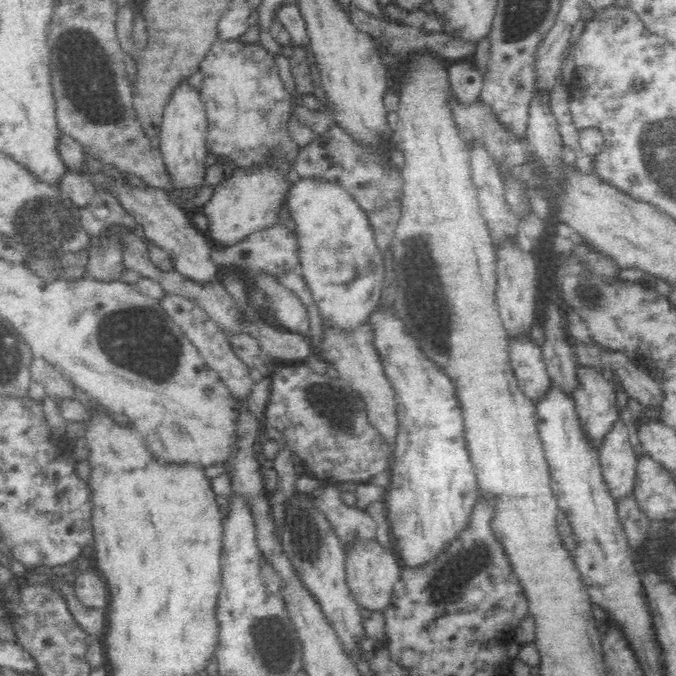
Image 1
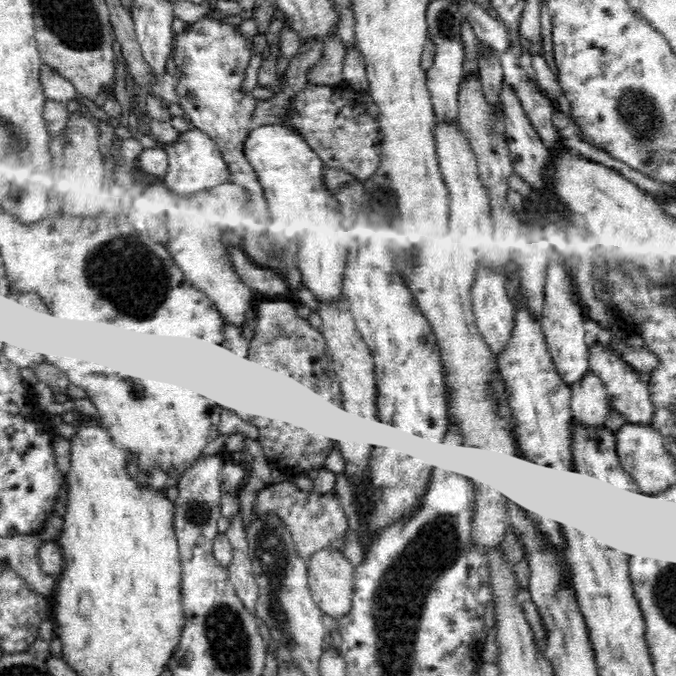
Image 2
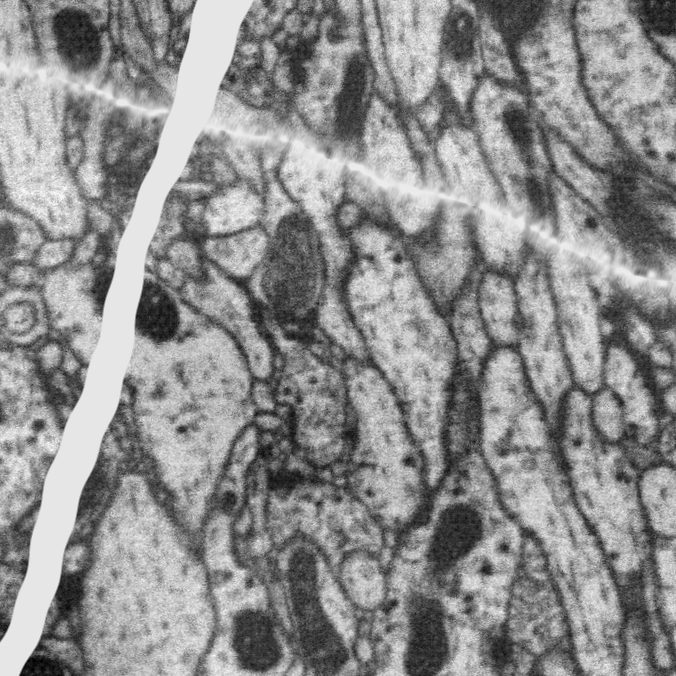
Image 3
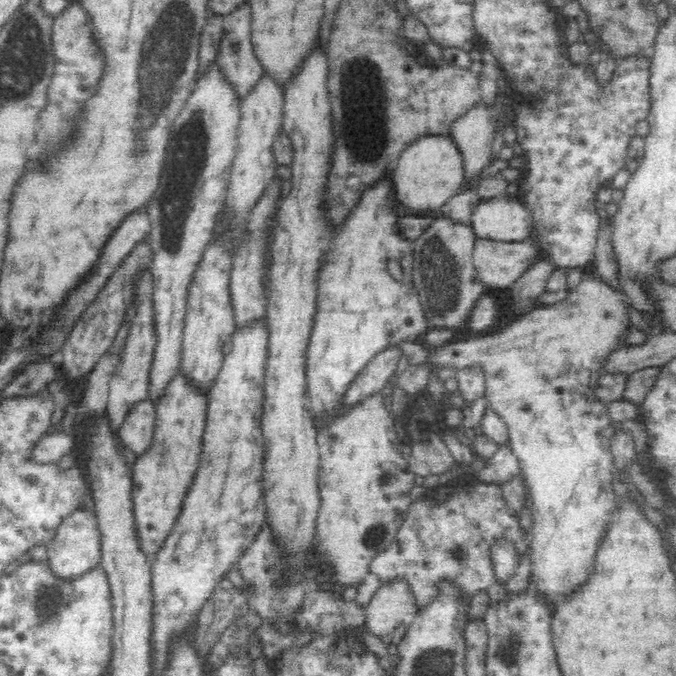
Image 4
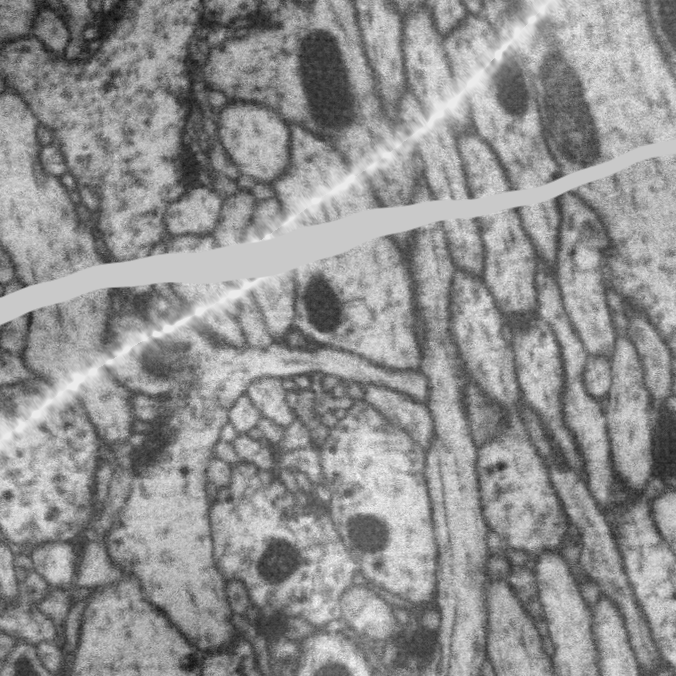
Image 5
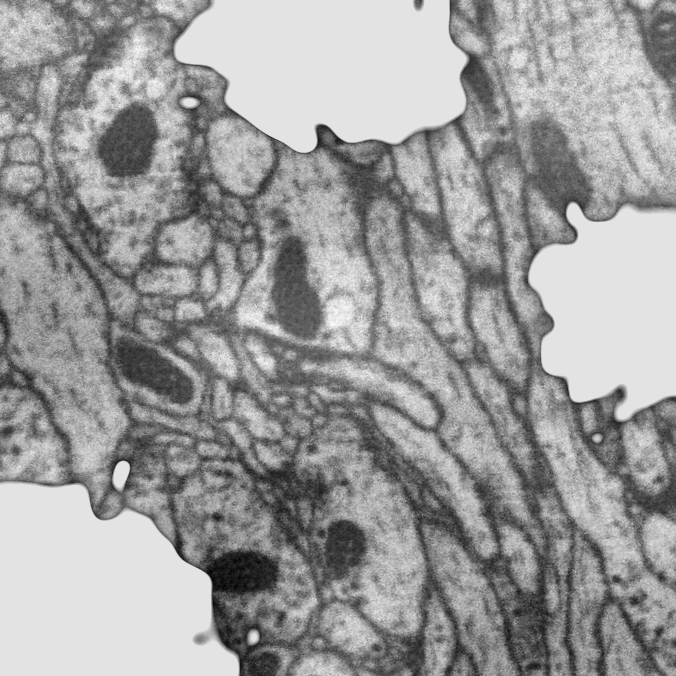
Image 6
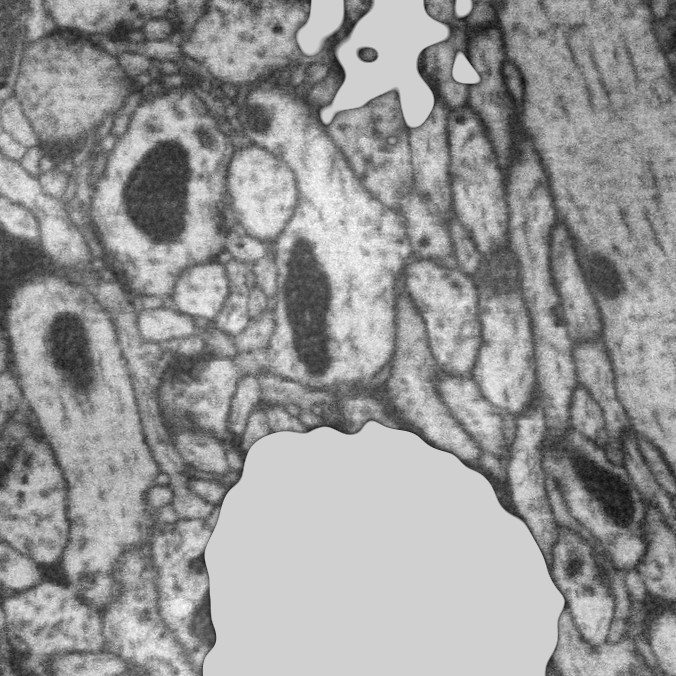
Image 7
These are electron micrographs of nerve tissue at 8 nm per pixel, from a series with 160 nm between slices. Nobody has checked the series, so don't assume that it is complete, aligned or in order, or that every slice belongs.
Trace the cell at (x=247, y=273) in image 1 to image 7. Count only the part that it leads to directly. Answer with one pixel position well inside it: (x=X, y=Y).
(x=157, y=326)

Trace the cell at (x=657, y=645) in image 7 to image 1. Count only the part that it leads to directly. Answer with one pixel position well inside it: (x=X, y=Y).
(x=660, y=497)

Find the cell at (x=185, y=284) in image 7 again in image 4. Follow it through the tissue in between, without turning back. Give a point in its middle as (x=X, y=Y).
(x=505, y=219)

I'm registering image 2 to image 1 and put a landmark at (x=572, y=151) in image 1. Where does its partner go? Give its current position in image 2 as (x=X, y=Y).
(x=539, y=106)

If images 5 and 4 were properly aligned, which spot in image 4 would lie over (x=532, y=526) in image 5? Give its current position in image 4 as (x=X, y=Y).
(x=213, y=546)

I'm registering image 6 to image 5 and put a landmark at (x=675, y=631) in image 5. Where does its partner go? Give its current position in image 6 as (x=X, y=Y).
(x=650, y=627)

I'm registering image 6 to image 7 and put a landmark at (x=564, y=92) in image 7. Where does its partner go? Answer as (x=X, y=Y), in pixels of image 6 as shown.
(x=526, y=26)

